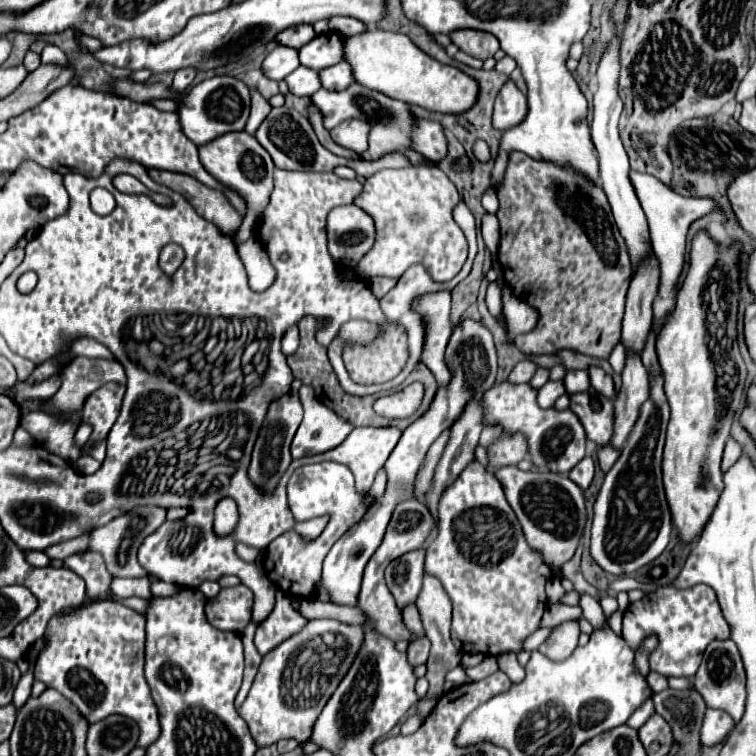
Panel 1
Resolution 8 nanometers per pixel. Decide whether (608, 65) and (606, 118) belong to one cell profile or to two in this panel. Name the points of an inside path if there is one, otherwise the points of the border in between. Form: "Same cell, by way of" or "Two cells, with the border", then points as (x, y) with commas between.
Same cell, by way of (607, 92)

